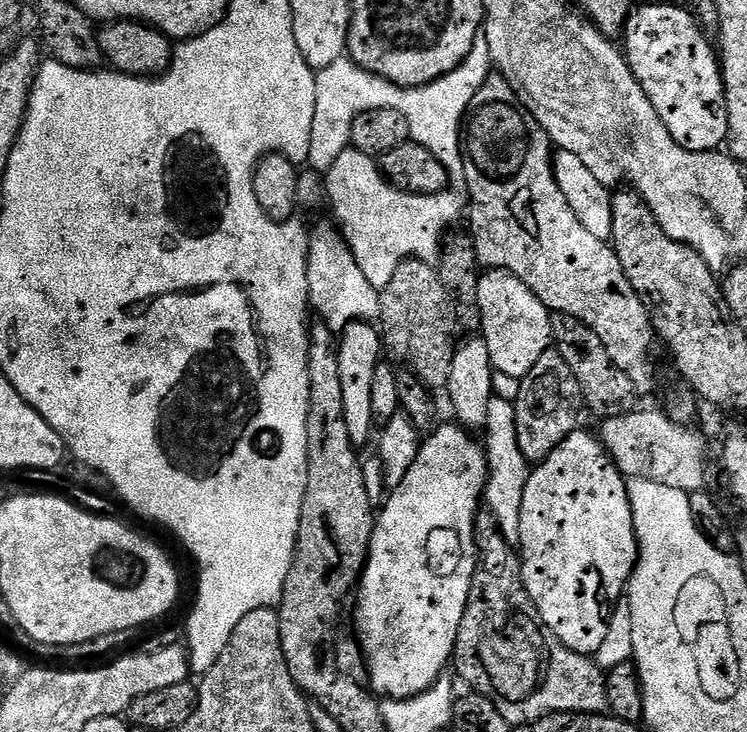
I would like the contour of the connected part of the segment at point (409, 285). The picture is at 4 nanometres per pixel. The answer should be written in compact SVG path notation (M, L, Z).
M411 257L399 264L390 280L390 286L381 291L380 328L385 351L400 362L406 362L421 380L433 389L445 389L453 370L453 362L458 347L454 334L458 332L457 322L450 299L445 291L439 271L429 262Z

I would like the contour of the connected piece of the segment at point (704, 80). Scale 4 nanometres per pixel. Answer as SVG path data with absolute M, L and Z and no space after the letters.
M648 2L641 12L639 9L626 25L626 59L636 75L636 81L650 98L654 110L658 110L658 118L662 118L666 130L670 130L674 142L691 152L714 152L729 139L724 73L713 41L711 44L704 37L699 22L691 16L693 13L685 8L679 8L675 3L670 6L658 6L655 2Z

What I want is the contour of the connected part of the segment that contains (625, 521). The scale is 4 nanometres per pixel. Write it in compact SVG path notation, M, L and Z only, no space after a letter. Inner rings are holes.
M583 430L570 433L549 456L539 461L529 471L526 494L523 495L522 500L522 514L520 515L518 555L524 569L524 585L538 610L538 614L544 619L544 625L570 650L591 657L606 639L610 617L614 612L613 606L618 605L625 595L628 582L632 578L632 571L635 570L636 562L640 558L640 543L636 541L635 518L632 513L631 500L628 497L628 480L621 472L620 467L612 460L612 456L604 447L604 441L599 435L593 434L591 436L590 433L583 432Z

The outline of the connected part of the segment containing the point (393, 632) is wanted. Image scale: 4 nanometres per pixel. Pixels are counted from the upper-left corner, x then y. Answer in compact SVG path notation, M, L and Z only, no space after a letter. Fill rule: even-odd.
M441 423L421 443L420 453L408 475L401 485L391 489L392 497L381 512L379 509L368 564L354 600L354 632L364 657L366 680L380 698L408 700L425 692L445 675L444 667L447 664L449 667L453 659L458 630L478 571L476 518L488 486L488 454L485 445L481 441L479 444L468 428L451 423Z

